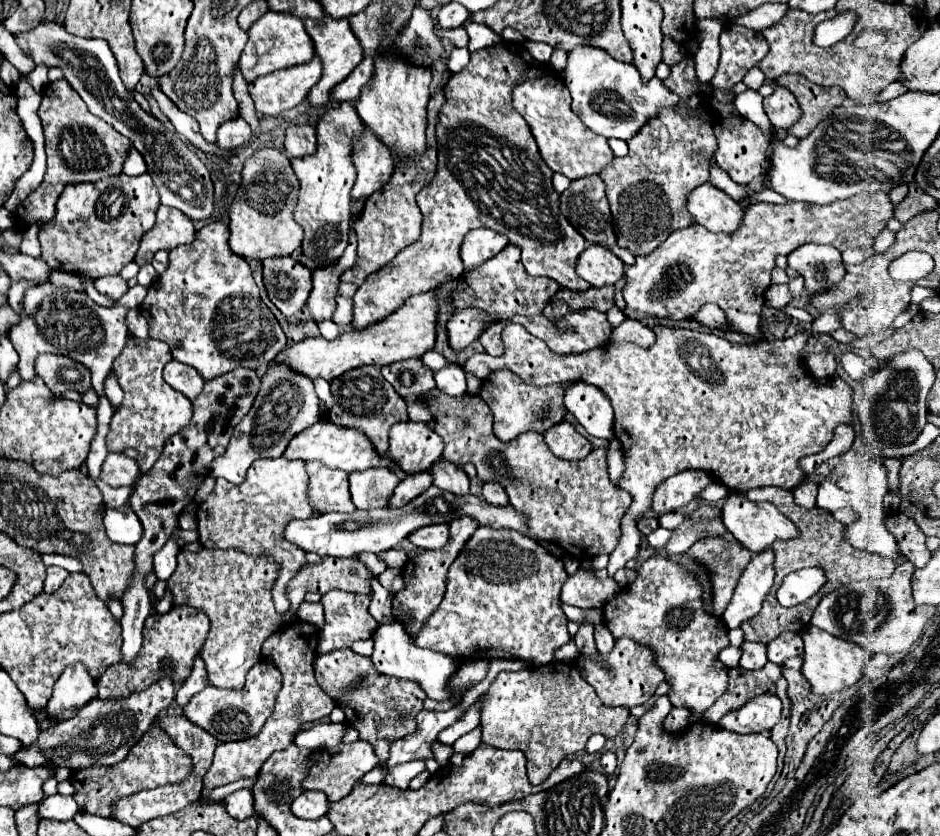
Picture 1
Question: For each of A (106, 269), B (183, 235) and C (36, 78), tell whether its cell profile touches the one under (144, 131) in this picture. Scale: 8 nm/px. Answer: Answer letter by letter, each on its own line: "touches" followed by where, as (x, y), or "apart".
A: touches (155, 186)
B: touches (178, 210)
C: touches (43, 65)

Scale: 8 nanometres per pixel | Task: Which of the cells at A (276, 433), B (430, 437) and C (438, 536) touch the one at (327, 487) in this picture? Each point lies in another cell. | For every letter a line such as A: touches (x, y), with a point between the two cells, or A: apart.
A: apart
B: apart
C: apart

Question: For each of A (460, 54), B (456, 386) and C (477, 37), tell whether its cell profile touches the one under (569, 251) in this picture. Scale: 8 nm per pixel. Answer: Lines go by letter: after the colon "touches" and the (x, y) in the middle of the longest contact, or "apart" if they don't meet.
A: touches (465, 66)
B: apart
C: touches (487, 47)

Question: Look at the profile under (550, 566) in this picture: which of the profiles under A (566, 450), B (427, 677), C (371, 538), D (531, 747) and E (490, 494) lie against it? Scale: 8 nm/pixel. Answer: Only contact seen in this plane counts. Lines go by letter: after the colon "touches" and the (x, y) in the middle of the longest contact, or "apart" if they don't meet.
A: apart
B: touches (434, 651)
C: touches (505, 527)
D: touches (543, 665)
E: apart

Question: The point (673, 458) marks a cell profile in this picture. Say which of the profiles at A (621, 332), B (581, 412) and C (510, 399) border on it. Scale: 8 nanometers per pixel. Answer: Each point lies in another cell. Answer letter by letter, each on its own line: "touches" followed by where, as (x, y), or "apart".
A: touches (636, 343)
B: touches (603, 393)
C: touches (521, 378)

